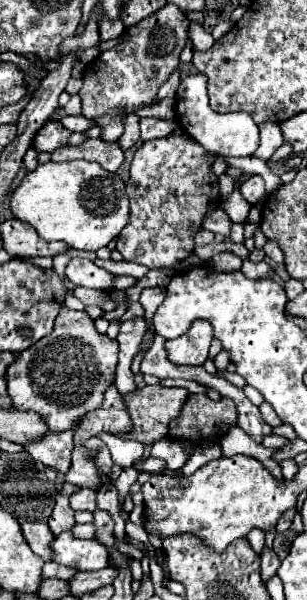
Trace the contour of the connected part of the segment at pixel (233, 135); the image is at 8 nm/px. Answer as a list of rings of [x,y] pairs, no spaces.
[[[201,73],[187,75],[177,91],[177,117],[183,131],[199,141],[207,151],[223,157],[251,157],[259,147],[259,127],[247,113],[217,113],[209,107],[207,77]]]

